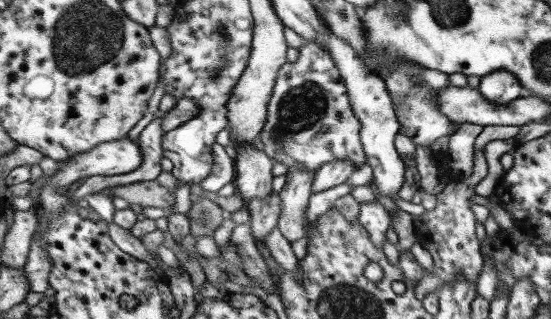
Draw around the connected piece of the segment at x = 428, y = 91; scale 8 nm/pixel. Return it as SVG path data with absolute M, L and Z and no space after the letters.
M394 62L392 69L389 66L381 69L381 77L385 81L388 94L392 97L394 113L400 123L398 133L406 133L415 145L429 148L436 139L454 134L458 125L450 122L438 110L438 91L450 87L448 75L436 70L416 67L412 62Z

